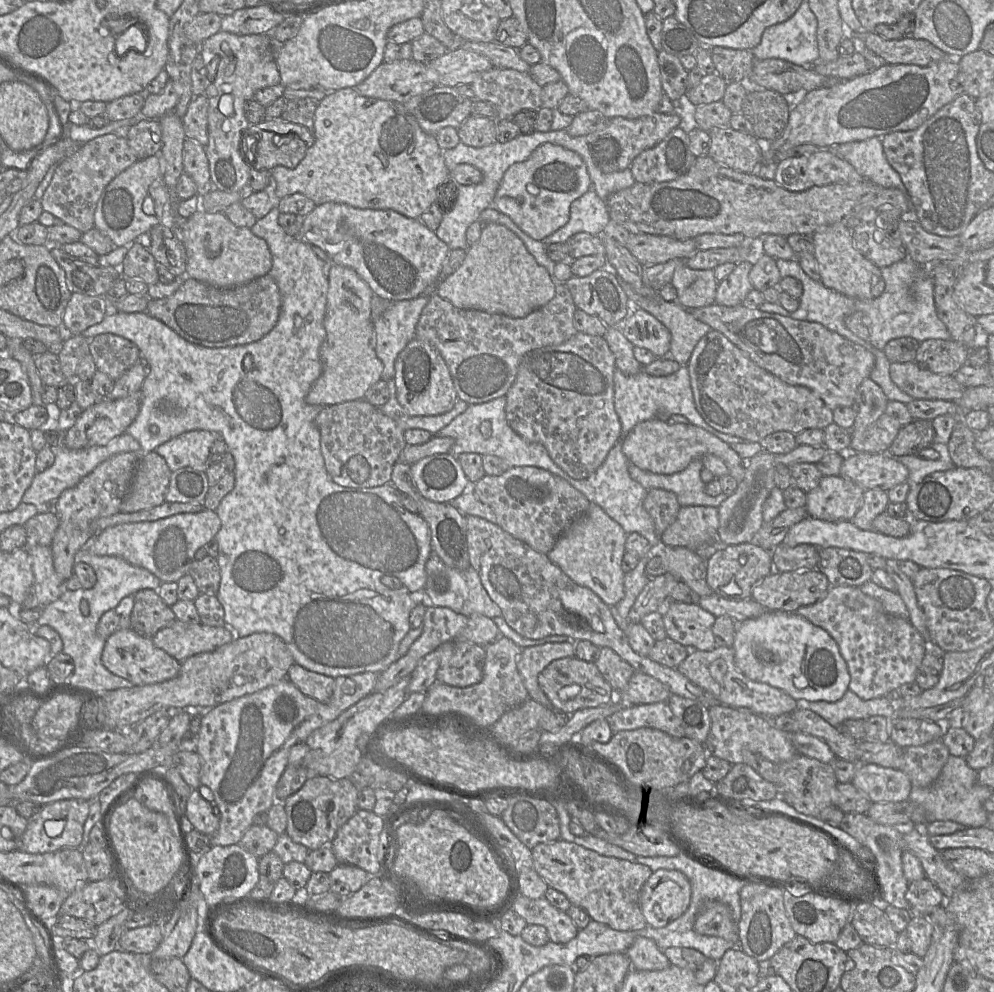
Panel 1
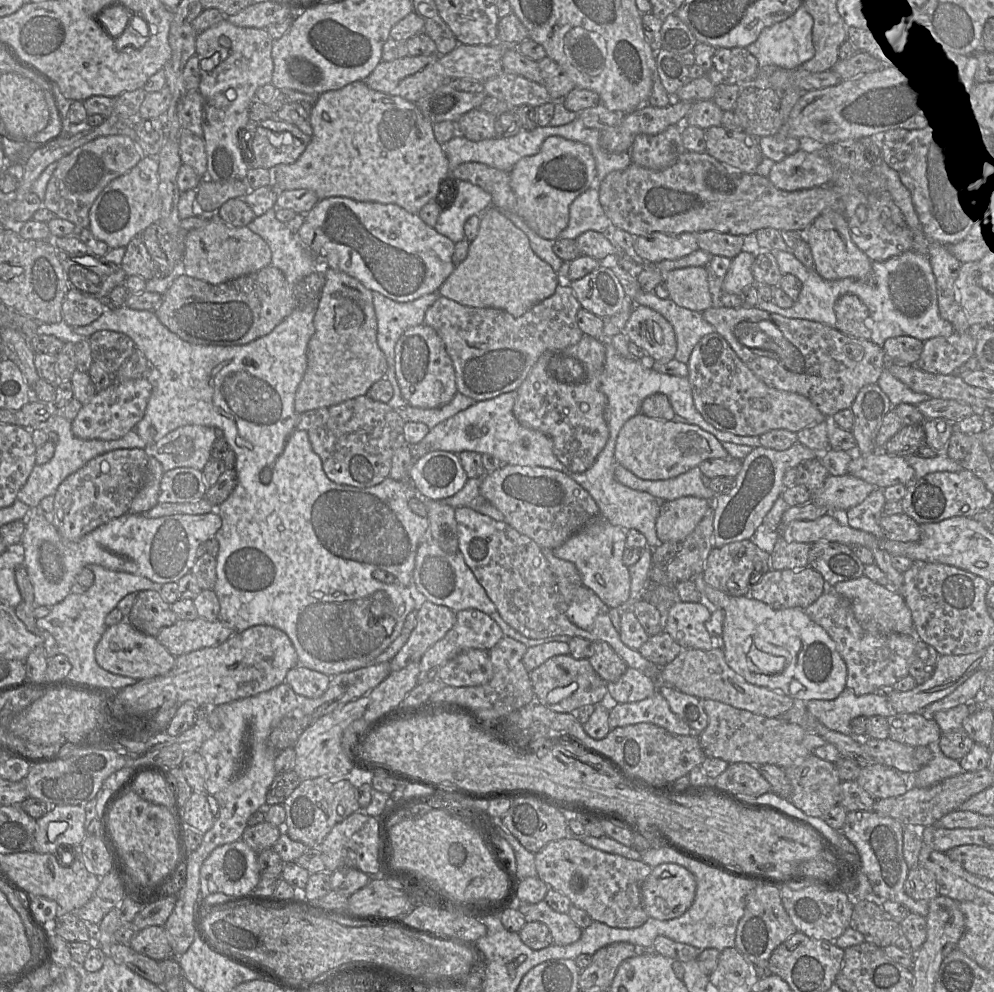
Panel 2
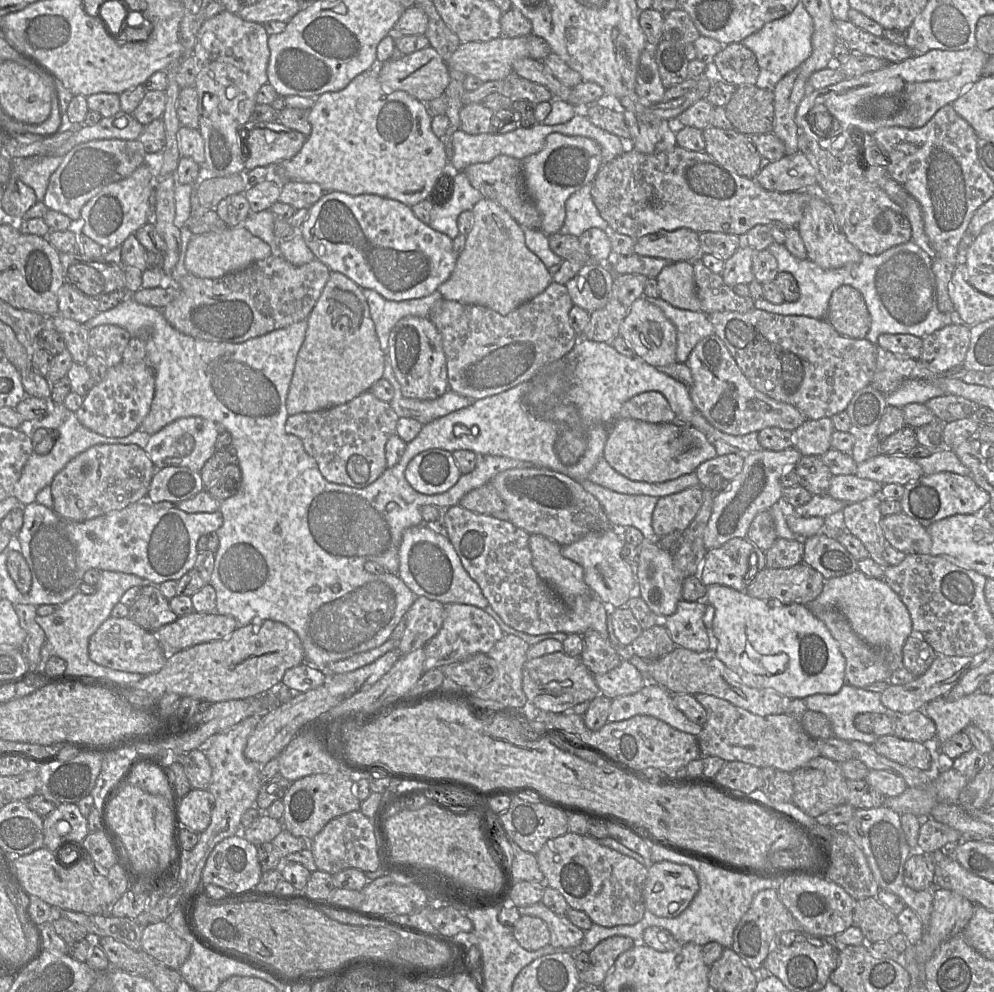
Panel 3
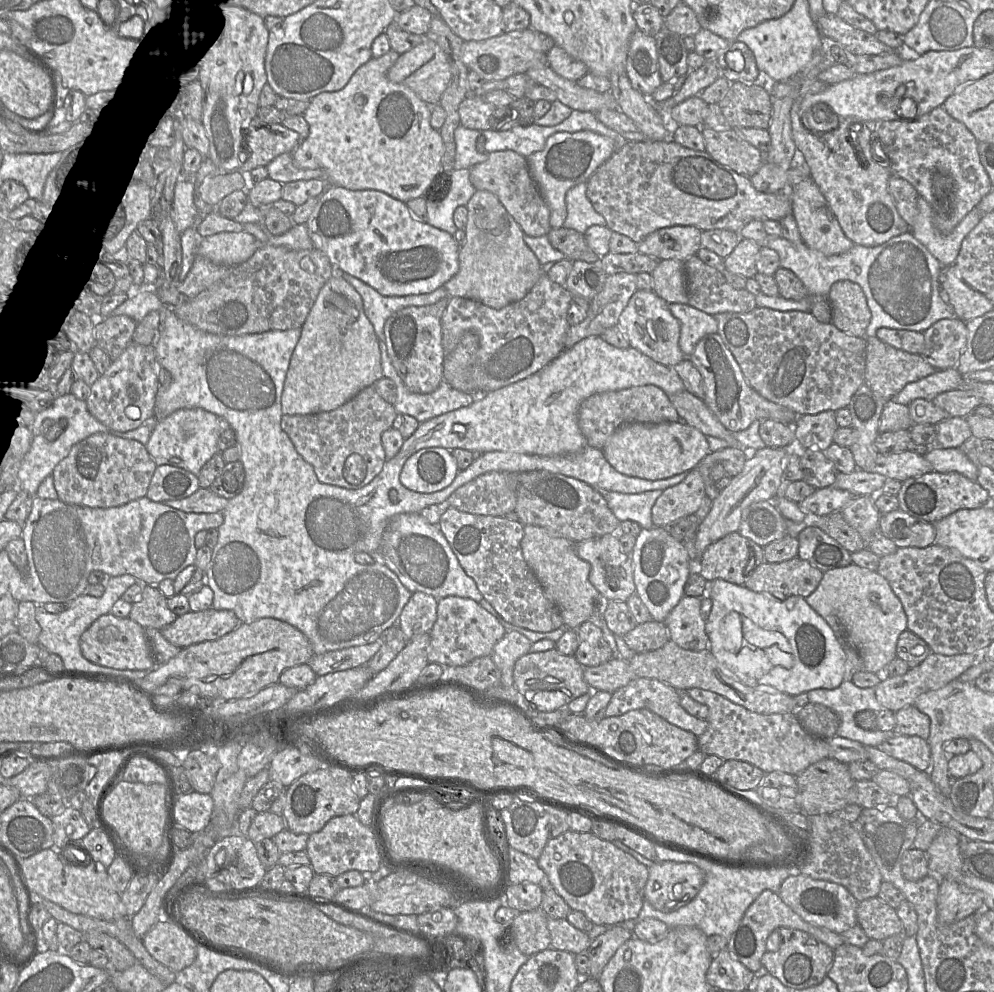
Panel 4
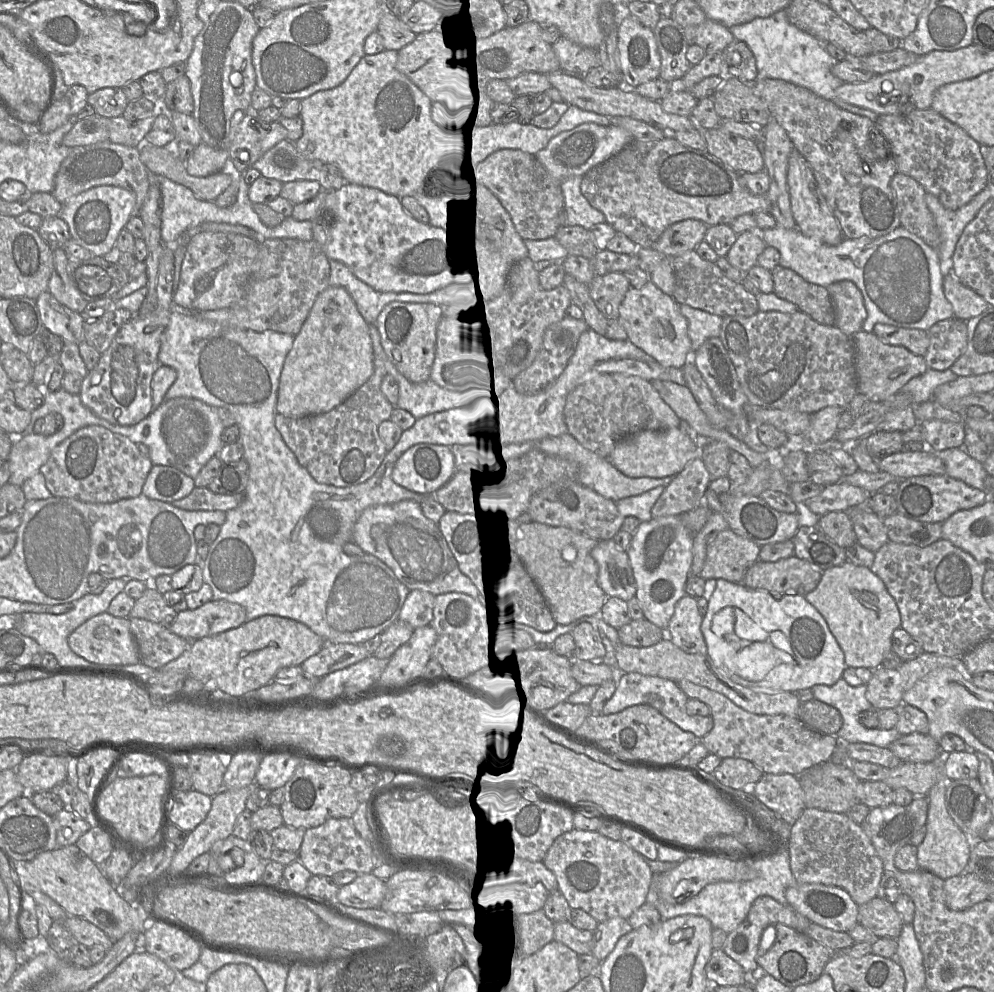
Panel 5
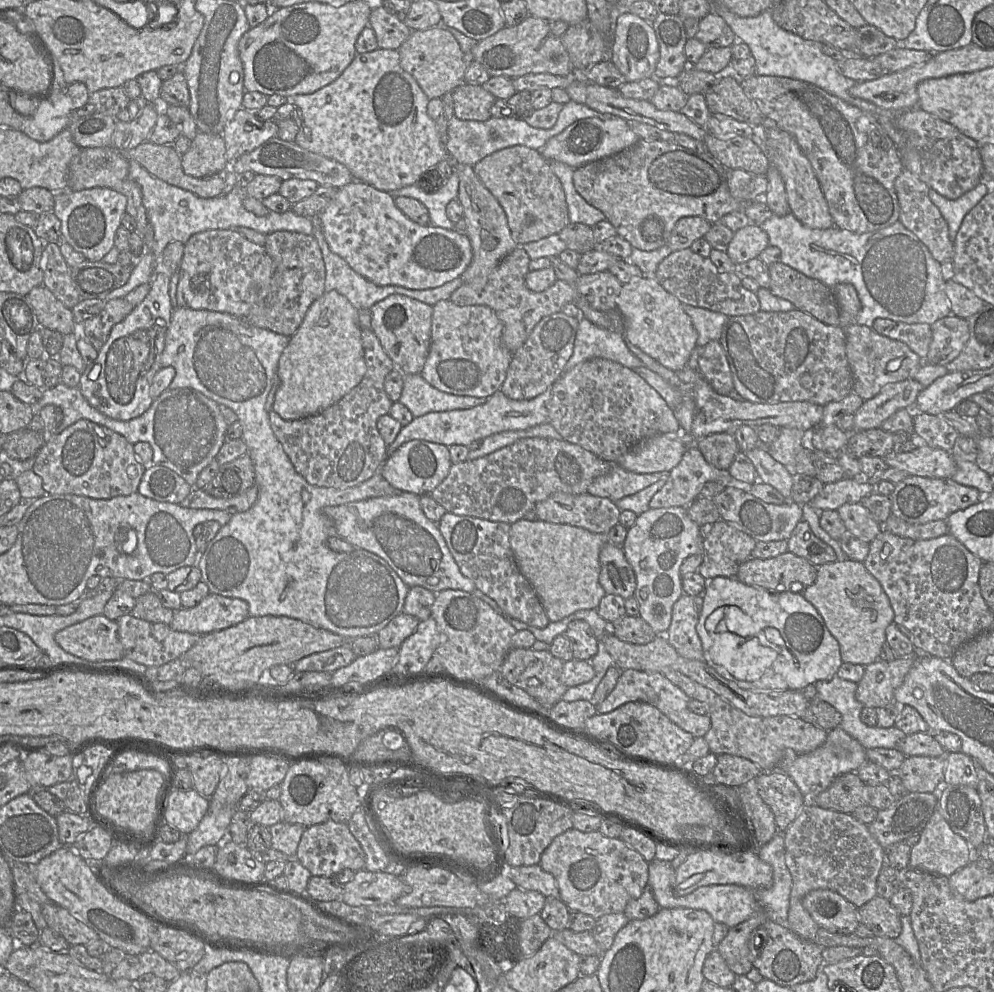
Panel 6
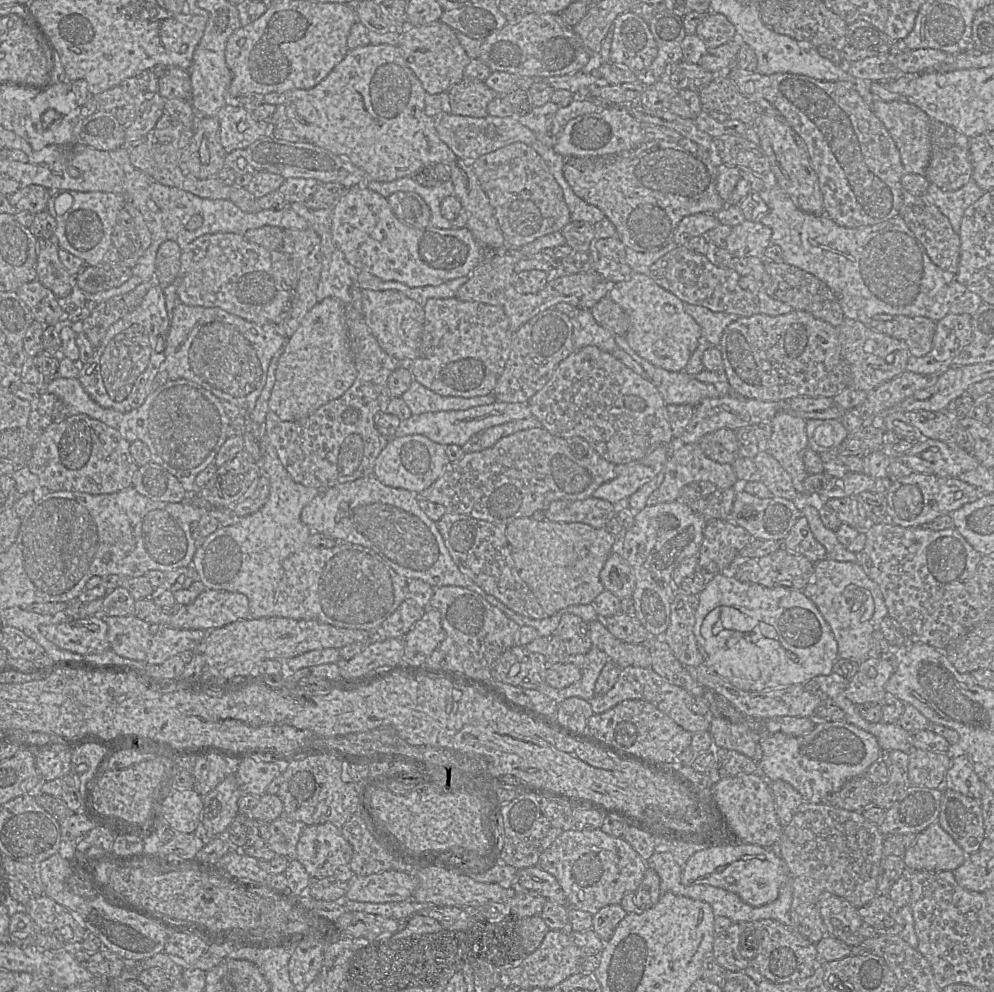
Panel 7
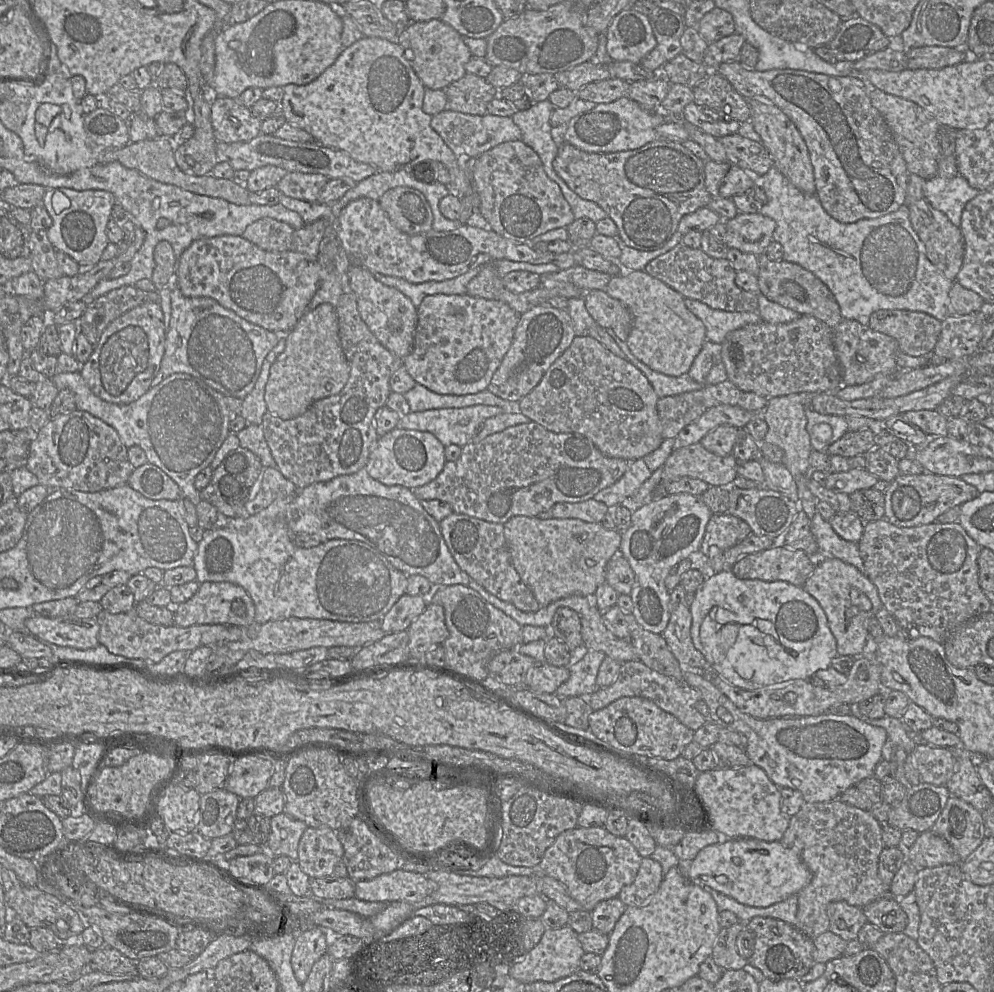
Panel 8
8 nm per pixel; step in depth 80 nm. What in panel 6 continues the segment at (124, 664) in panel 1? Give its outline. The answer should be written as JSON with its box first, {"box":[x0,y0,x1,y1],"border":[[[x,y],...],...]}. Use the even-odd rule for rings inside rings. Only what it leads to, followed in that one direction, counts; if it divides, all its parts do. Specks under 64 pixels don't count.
{"box":[55,614,124,661],"border":[[[104,614],[58,631],[55,641],[66,652],[88,661],[118,660],[124,657],[118,624]]]}

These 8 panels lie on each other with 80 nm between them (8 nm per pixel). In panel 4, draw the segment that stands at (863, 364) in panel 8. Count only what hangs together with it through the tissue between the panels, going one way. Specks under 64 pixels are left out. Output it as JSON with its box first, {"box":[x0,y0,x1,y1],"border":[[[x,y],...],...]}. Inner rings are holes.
{"box":[865,336,937,401],"border":[[[876,336],[866,338],[865,381],[874,393],[878,393],[886,401],[897,395],[908,383],[918,381],[937,371],[922,355],[911,354],[897,349]]]}

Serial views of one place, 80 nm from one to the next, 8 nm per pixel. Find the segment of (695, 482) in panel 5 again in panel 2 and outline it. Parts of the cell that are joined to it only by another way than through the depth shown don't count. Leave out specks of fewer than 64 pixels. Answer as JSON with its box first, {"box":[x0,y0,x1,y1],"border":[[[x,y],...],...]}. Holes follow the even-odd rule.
{"box":[656,496,709,543],"border":[[[694,496],[664,501],[656,519],[660,542],[682,543],[702,520],[709,506],[709,500]]]}

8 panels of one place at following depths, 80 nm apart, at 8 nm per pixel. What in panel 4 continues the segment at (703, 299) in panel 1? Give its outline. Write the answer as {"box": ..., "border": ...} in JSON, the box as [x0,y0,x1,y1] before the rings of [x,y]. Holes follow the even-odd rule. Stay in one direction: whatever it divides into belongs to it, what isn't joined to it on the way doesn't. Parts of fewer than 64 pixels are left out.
{"box":[651,260,688,304],"border":[[[659,260],[651,276],[653,291],[668,304],[688,304],[684,261]]]}

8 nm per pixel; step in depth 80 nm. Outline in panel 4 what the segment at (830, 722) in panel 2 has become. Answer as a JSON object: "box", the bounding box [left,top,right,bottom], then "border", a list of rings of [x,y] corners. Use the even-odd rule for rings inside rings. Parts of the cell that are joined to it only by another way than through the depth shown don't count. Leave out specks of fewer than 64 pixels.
{"box":[807,680,895,747],"border":[[[844,680],[835,689],[818,688],[807,693],[810,702],[825,705],[838,714],[840,725],[836,736],[858,741],[866,747],[878,747],[895,735],[893,731],[867,731],[855,722],[855,715],[860,711],[886,709],[877,701],[875,688],[859,688]]]}

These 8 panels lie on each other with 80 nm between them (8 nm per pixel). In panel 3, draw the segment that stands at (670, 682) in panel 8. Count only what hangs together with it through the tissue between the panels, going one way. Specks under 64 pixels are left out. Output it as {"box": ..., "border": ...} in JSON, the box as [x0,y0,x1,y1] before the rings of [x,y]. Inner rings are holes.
{"box":[608,681,703,736],"border":[[[648,681],[638,692],[616,697],[611,701],[608,722],[627,720],[636,715],[658,718],[673,728],[698,736],[703,726],[692,722],[673,702],[671,694],[663,686]]]}

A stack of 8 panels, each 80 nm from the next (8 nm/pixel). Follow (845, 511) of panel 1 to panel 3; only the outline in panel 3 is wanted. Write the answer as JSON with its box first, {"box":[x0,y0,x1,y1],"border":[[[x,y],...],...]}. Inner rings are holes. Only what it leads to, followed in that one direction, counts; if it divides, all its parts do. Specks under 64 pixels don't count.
{"box":[827,474,882,503],"border":[[[856,474],[833,476],[827,494],[846,503],[860,502],[873,495],[880,495],[882,484],[860,478]]]}

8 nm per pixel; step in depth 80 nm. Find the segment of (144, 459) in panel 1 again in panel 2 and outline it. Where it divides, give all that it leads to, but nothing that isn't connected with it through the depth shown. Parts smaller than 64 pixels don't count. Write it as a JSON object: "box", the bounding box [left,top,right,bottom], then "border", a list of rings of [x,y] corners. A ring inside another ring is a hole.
{"box":[128,457,164,514],"border":[[[149,457],[145,482],[132,500],[128,512],[142,514],[159,503],[160,483],[164,472],[161,463],[154,457]]]}

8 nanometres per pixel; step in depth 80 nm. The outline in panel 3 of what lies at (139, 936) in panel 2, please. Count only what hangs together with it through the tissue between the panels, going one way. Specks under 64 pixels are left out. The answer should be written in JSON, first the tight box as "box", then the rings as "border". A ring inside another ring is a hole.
{"box":[141,921,191,970],"border":[[[154,921],[143,926],[141,949],[157,962],[179,970],[190,955],[191,944],[178,936],[167,921]]]}

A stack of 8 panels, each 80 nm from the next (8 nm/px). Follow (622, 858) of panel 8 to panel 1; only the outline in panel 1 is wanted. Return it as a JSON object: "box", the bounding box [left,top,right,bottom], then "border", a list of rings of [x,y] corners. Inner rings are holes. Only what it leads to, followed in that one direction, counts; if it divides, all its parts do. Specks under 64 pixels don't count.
{"box":[532,840,653,931],"border":[[[556,840],[536,845],[532,851],[533,869],[549,888],[564,894],[571,905],[584,909],[591,920],[617,931],[640,930],[647,921],[639,905],[640,891],[653,871],[646,865],[607,857],[578,844]]]}

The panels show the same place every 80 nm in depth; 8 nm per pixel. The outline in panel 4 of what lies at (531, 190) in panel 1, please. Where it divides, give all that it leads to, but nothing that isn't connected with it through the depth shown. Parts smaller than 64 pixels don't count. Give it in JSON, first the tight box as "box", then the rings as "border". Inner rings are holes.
{"box":[527,130,617,229],"border":[[[582,130],[574,133],[557,132],[547,140],[543,150],[527,158],[531,173],[550,209],[552,229],[563,227],[567,217],[565,197],[567,191],[588,178],[617,150],[617,144],[609,137]]]}

